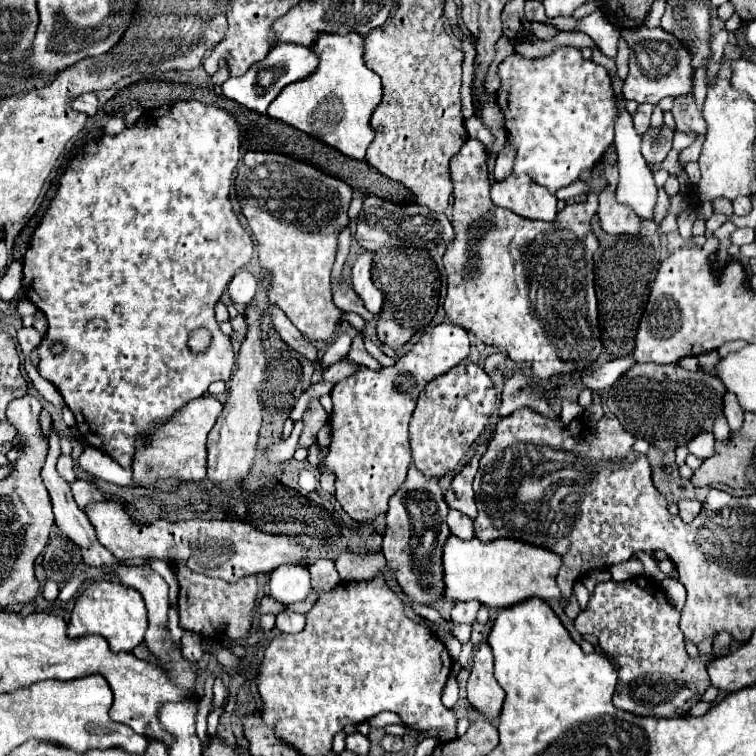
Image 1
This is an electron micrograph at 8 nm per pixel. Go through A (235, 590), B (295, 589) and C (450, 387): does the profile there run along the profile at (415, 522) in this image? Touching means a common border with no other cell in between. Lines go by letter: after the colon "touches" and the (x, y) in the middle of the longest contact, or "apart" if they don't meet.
A: apart
B: apart
C: touches (422, 473)

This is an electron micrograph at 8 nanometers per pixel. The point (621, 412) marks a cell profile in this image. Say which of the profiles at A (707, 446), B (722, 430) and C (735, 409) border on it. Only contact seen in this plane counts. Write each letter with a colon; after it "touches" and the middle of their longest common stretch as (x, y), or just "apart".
A: touches (697, 435)
B: touches (715, 421)
C: touches (724, 403)

